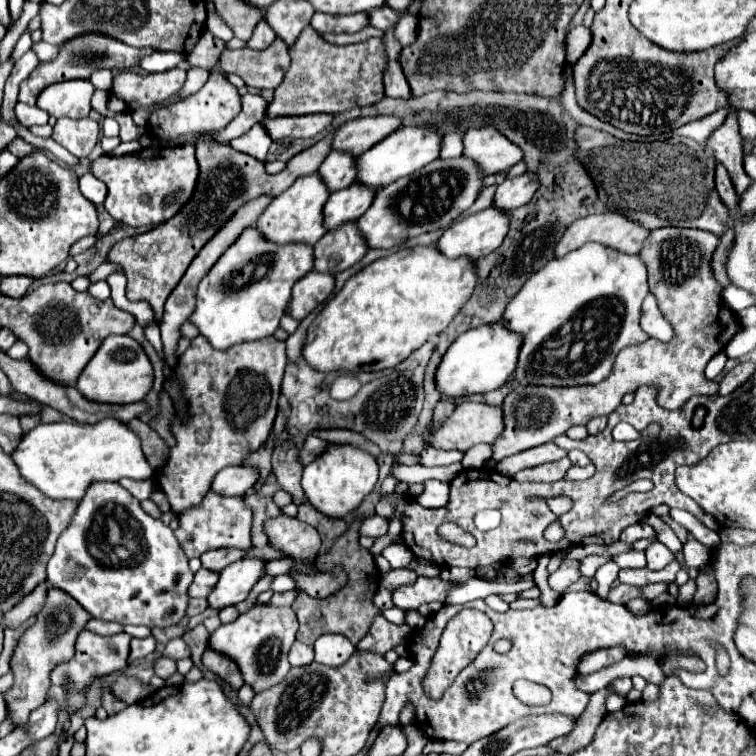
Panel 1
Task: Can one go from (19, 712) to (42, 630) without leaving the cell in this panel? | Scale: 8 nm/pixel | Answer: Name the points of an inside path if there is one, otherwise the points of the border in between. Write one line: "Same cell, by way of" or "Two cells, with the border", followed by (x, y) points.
Same cell, by way of (27, 704)

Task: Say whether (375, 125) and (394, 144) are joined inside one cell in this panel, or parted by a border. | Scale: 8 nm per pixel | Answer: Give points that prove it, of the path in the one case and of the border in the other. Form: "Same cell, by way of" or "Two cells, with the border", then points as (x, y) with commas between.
Two cells, with the border (356, 157), (399, 128)

